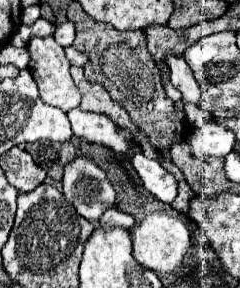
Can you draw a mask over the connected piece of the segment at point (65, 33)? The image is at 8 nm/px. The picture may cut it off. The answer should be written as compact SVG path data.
M65 21L65 23L57 25L53 37L55 37L55 41L57 41L59 45L63 45L63 47L71 45L73 39L75 39L75 25L73 25L73 21Z

